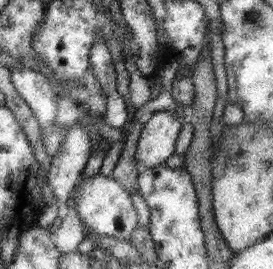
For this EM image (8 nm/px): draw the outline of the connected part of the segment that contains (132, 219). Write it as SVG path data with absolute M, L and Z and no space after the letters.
M99 173L89 176L89 178L83 177L83 180L75 186L71 198L73 201L70 199L67 201L69 207L75 203L73 207L88 231L129 242L133 231L137 228L137 213L135 213L135 207L131 203L127 189L123 185L113 181L112 177L105 177Z

